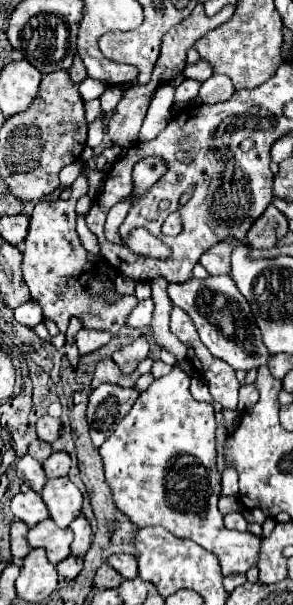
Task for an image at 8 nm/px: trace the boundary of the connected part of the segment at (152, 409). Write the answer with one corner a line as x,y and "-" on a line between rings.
173,365
173,371
149,385
131,407
131,411
117,425
113,435
101,445
99,455
103,459
105,481
111,489
113,503
129,517
137,527
161,525
181,539
191,539
203,549
215,553
223,567
223,577
245,573
257,563
261,539
251,533
239,533
223,527
221,513
217,509
221,493
221,473
215,465
215,417
209,403
193,401
189,393
189,375

